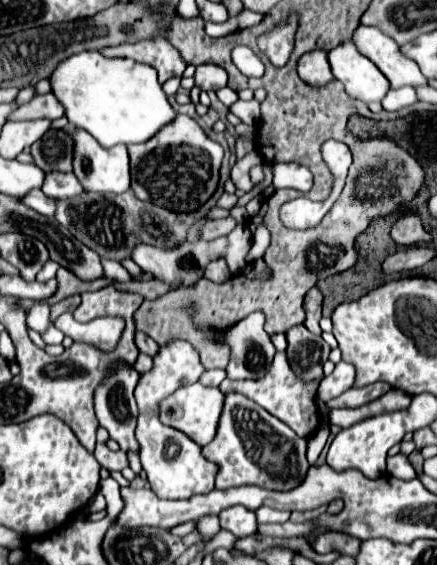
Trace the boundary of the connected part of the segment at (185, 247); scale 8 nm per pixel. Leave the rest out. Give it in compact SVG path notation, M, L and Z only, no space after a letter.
M221 236L221 238L211 240L211 242L183 240L183 244L175 244L175 248L159 248L159 246L151 246L151 244L137 244L131 252L131 258L143 272L151 272L157 280L175 284L175 288L179 288L179 286L191 286L193 282L197 282L201 278L205 264L211 262L211 260L217 260L221 256L227 256L229 250L231 250L231 246L229 246L227 236Z

